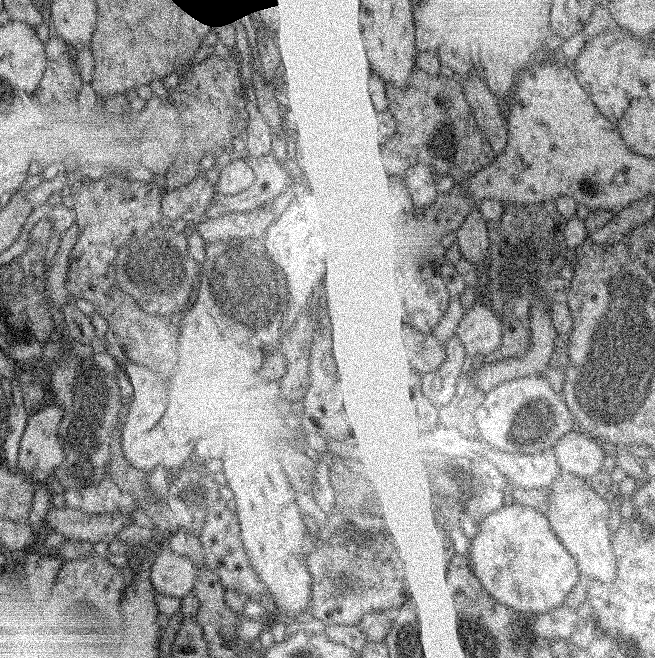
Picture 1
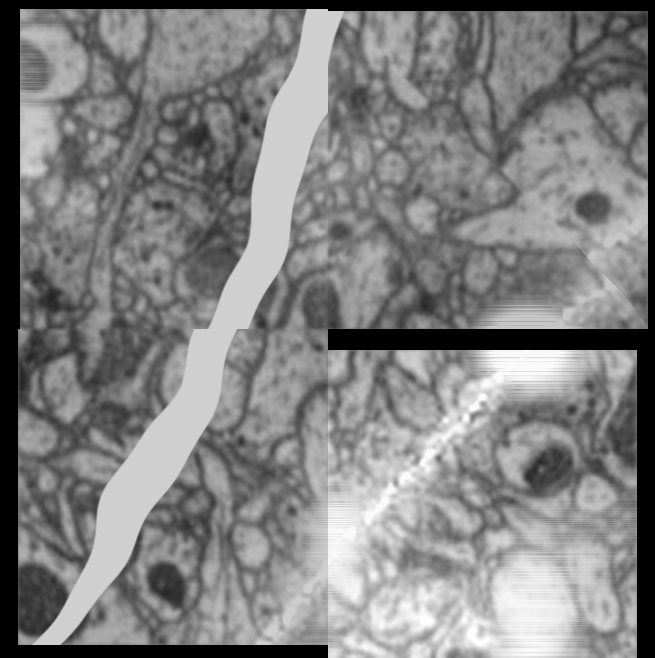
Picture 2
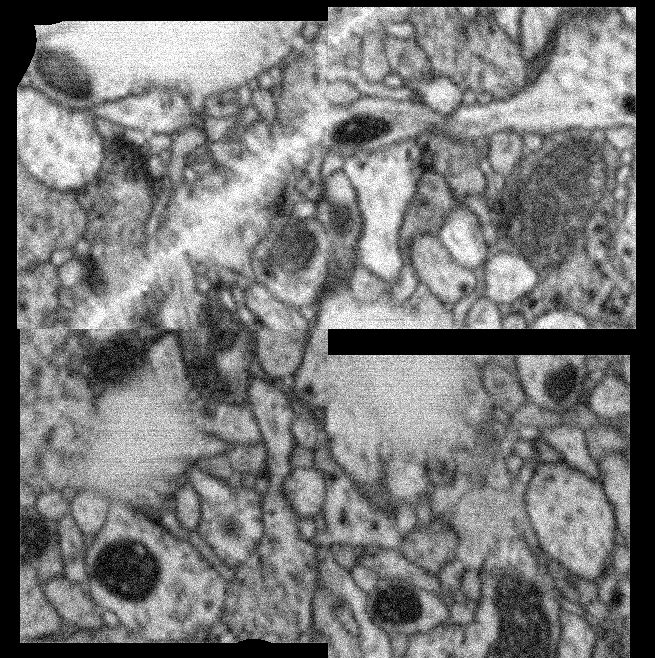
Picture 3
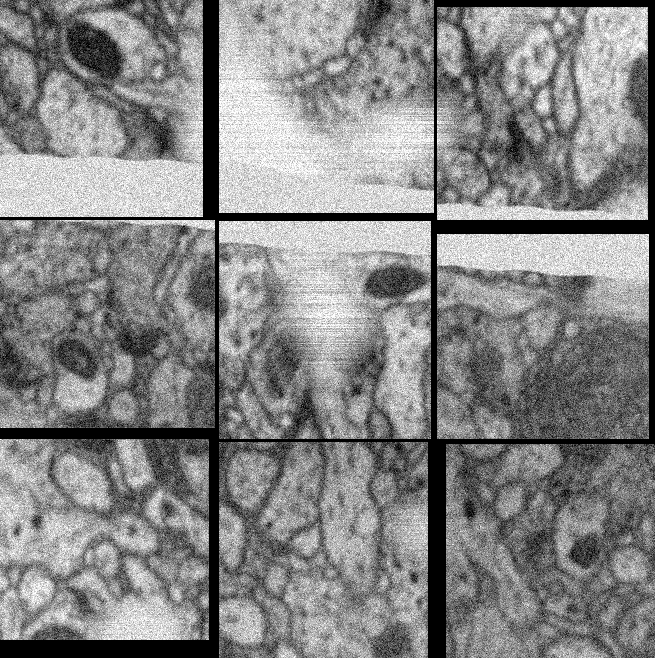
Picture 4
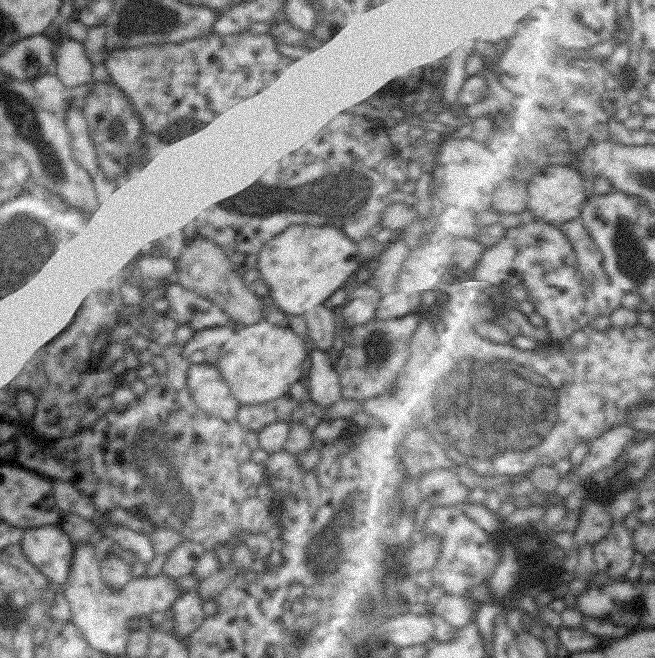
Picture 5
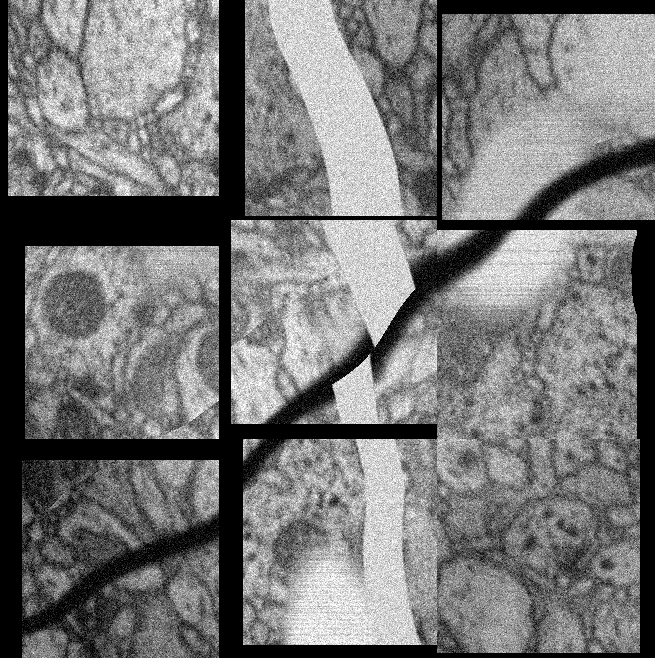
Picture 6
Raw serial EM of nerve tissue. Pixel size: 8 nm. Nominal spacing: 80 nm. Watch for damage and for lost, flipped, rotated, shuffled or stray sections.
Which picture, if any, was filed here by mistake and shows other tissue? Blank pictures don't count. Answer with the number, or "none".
5

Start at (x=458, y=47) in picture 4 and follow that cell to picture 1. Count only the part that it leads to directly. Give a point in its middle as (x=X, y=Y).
(x=272, y=12)

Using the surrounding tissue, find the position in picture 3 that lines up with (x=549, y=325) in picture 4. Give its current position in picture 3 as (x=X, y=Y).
(x=511, y=142)

